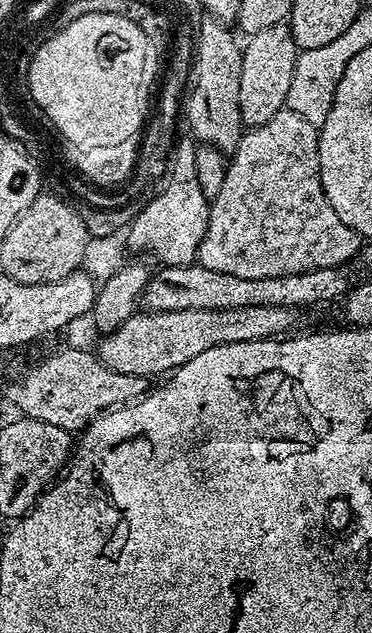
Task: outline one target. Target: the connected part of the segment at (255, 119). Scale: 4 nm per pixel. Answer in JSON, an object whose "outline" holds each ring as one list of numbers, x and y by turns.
{"outline":[[285,24,259,31,246,42,248,44,243,48,238,106,241,108,244,127,254,128,261,127,273,118,275,113,286,107,299,49,292,37,290,27]]}

